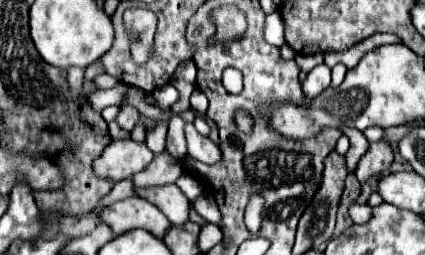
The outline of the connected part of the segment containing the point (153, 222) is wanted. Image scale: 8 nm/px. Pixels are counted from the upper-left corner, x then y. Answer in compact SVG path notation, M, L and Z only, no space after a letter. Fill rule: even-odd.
M139 196L119 200L103 208L101 222L105 222L115 234L123 234L133 228L143 228L159 238L163 238L167 226L171 226L157 206L151 206L151 202Z

